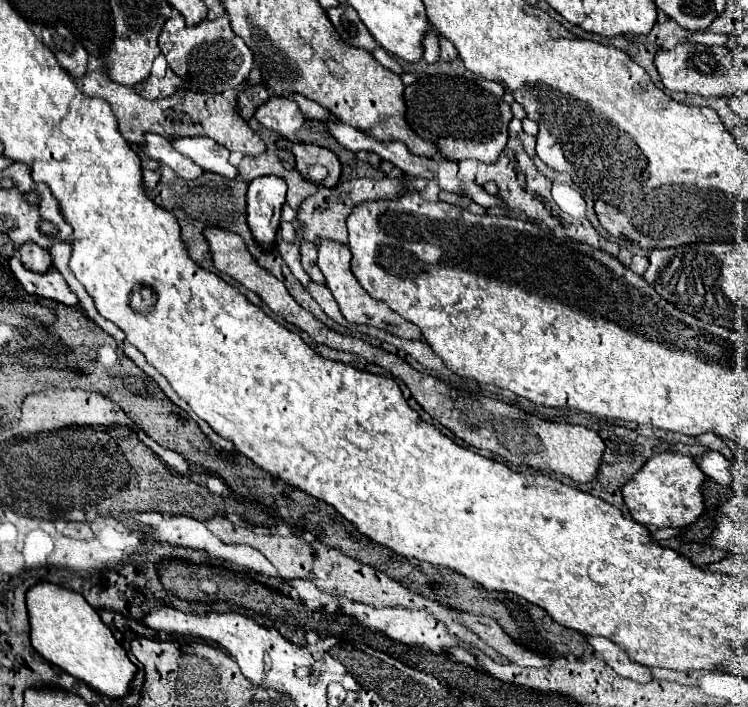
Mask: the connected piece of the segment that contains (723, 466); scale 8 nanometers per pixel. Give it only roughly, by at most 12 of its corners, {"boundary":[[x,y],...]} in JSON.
{"boundary":[[716,451],[698,459],[704,475],[720,485],[730,485],[730,465]]}

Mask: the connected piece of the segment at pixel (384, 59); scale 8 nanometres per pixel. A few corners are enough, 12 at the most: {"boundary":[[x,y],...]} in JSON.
{"boundary":[[381,47],[372,53],[374,58],[390,71],[402,75],[404,69],[396,59]]}

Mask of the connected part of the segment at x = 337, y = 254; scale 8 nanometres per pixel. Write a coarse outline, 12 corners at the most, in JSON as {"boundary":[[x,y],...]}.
{"boundary":[[320,241],[318,267],[342,315],[396,337],[422,331],[374,301],[350,271],[350,249]]}

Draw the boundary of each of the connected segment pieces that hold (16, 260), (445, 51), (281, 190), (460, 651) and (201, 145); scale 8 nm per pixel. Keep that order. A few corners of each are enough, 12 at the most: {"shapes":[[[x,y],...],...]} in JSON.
{"shapes":[[[20,257],[10,259],[12,275],[28,293],[80,305],[56,267],[32,273]],[[440,37],[440,59],[454,61],[456,47]],[[286,183],[248,185],[246,221],[254,241],[276,247]],[[452,647],[450,653],[466,665],[476,665],[476,657],[464,647]],[[174,139],[172,145],[206,171],[236,179],[230,151],[212,139]]]}

